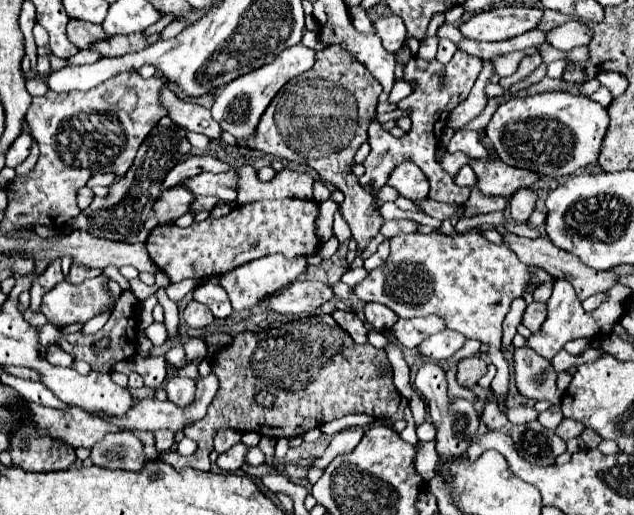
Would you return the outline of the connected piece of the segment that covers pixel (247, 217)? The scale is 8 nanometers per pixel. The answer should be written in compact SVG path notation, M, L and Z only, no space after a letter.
M282 199L282 201L254 201L246 205L234 207L226 217L220 219L204 219L198 225L192 227L156 227L150 231L146 249L150 253L150 259L158 265L160 271L164 271L170 277L170 283L178 283L184 279L208 279L212 275L222 275L238 265L244 265L248 261L260 259L264 255L282 253L284 257L306 257L314 251L318 251L320 241L316 235L316 221L318 217L318 205L314 201L306 199Z

